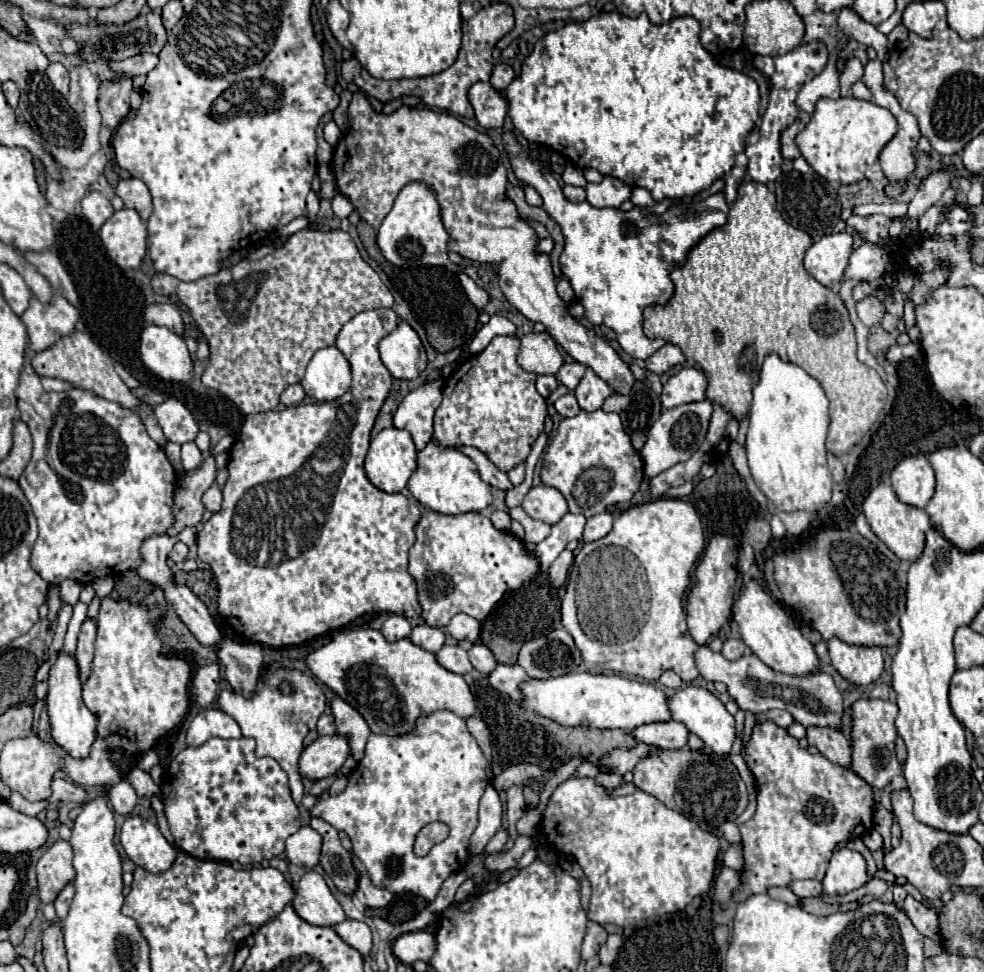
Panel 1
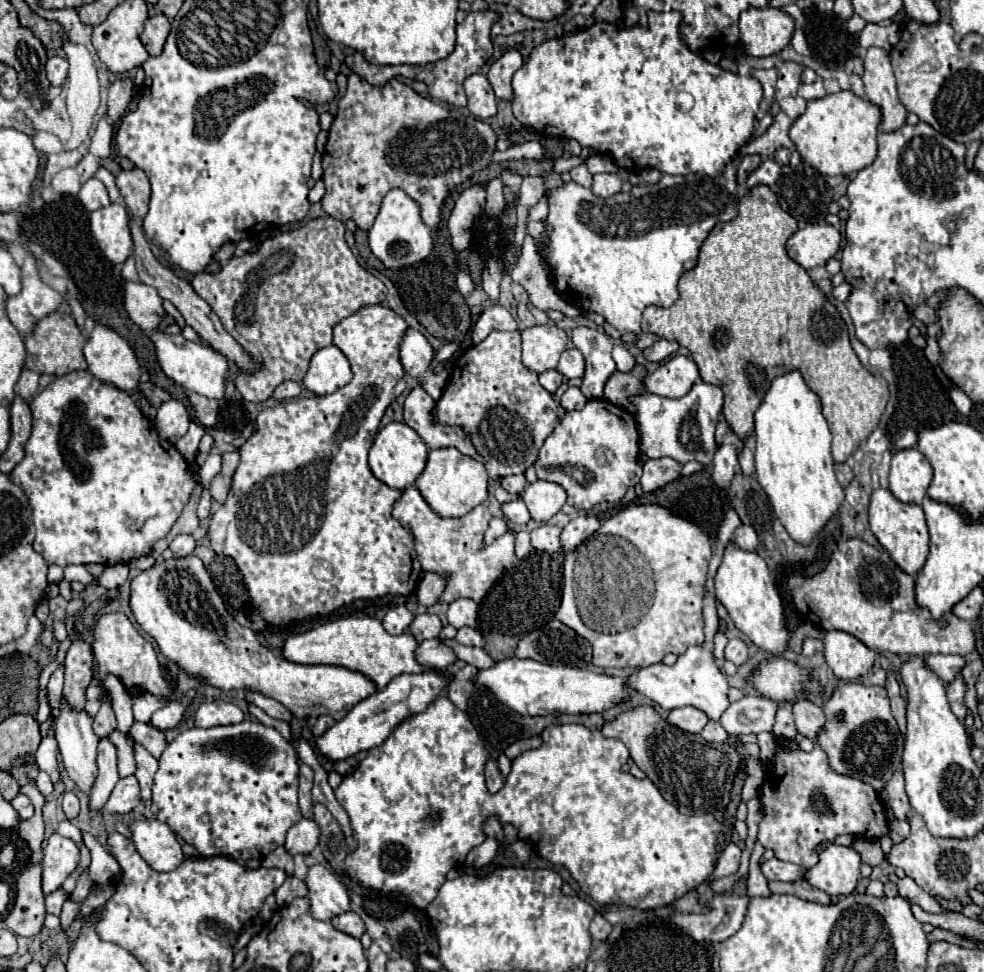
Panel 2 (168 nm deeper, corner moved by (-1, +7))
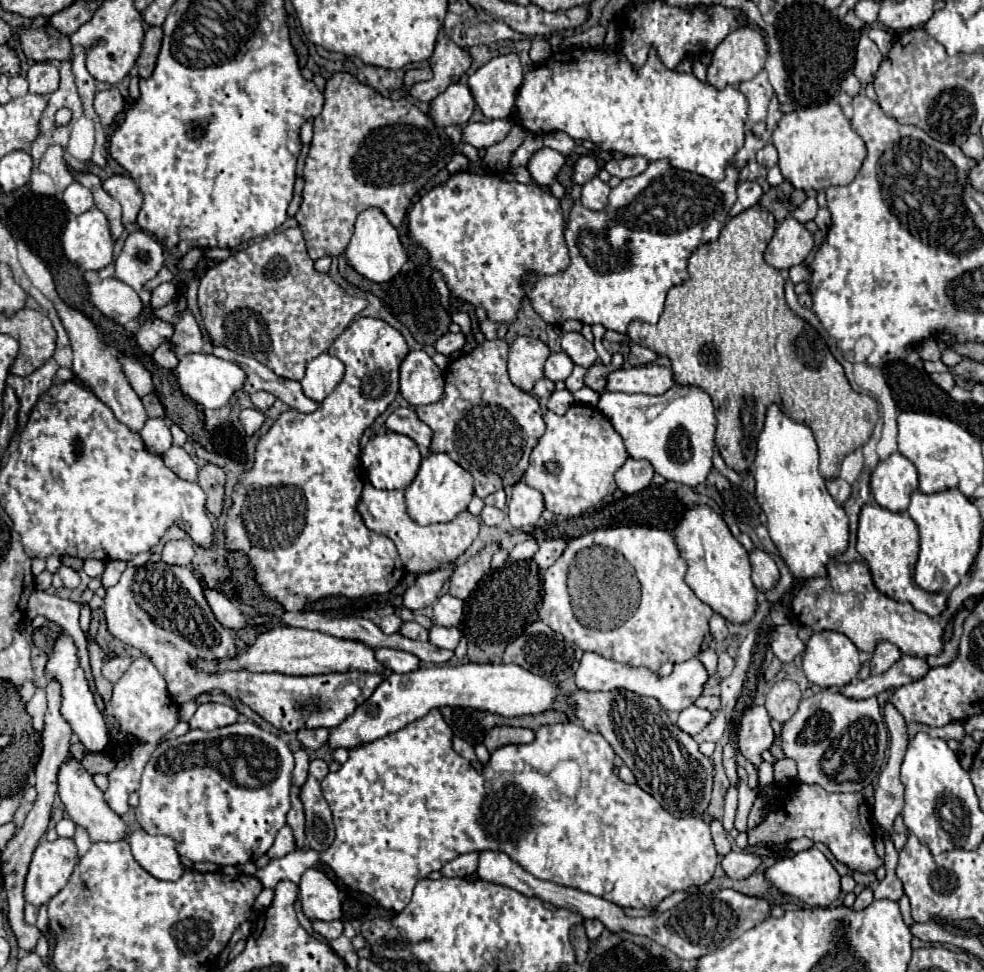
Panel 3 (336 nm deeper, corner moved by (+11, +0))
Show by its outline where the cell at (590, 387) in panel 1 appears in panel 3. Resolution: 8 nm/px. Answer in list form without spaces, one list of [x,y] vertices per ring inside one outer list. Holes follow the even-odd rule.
[[[561,332],[561,348],[575,364],[581,364],[583,368],[589,368],[597,360],[593,342],[585,340],[581,332]]]

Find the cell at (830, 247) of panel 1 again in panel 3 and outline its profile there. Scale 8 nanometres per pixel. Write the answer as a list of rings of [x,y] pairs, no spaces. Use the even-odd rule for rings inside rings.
[[[785,218],[767,244],[765,262],[777,270],[801,264],[813,248],[813,236],[795,218]]]

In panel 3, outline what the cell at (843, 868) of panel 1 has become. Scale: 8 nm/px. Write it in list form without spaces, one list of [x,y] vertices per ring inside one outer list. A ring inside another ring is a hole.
[[[809,848],[803,852],[797,852],[789,858],[779,858],[773,866],[765,868],[765,878],[773,884],[773,888],[777,888],[781,894],[791,896],[791,898],[799,898],[803,900],[807,906],[829,906],[833,904],[839,894],[839,874],[833,868],[833,864],[817,850],[817,848]]]

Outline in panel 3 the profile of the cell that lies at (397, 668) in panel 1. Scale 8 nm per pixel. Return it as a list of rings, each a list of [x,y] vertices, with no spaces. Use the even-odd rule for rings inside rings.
[[[271,626],[261,632],[251,646],[237,652],[233,658],[213,658],[213,660],[193,660],[193,666],[207,672],[219,674],[225,670],[247,670],[247,672],[279,672],[289,676],[313,676],[325,674],[325,670],[365,670],[365,672],[383,672],[383,666],[375,660],[373,648],[353,640],[335,640],[323,632],[293,628],[293,626]]]

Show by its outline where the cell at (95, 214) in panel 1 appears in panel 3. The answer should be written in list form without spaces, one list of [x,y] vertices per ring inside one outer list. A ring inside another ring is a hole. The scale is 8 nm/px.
[[[73,182],[73,184],[69,184],[65,188],[63,202],[65,202],[65,206],[67,206],[67,210],[71,214],[83,214],[83,212],[93,208],[91,192],[83,184],[79,184],[79,182]]]

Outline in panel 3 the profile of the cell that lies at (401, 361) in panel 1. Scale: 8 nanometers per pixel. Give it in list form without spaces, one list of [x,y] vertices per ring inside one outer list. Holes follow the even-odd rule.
[[[411,350],[401,364],[401,394],[411,406],[439,402],[445,394],[443,372],[423,350]]]

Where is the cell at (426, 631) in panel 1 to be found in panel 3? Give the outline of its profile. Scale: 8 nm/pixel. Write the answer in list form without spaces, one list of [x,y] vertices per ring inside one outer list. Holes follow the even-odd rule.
[[[403,622],[403,626],[401,626],[401,630],[399,630],[403,636],[407,636],[407,638],[411,638],[411,640],[421,640],[421,642],[425,642],[427,640],[427,630],[423,628],[423,626],[419,626],[417,622]]]

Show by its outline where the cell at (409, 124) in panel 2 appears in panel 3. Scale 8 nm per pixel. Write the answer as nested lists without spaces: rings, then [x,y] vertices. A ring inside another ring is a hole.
[[[335,72],[325,86],[323,112],[313,120],[313,140],[303,170],[303,202],[295,214],[307,242],[307,252],[313,260],[323,256],[339,256],[353,232],[359,212],[365,208],[379,208],[387,220],[399,228],[411,206],[413,196],[427,184],[427,180],[445,168],[445,158],[453,156],[461,140],[461,128],[439,128],[409,100],[389,100],[379,96],[367,84],[361,84],[349,72]]]

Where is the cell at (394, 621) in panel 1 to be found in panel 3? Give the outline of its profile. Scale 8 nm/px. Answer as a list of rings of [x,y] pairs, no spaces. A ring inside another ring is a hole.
[[[387,614],[383,620],[381,620],[381,630],[385,632],[385,634],[393,634],[393,632],[399,632],[399,628],[401,628],[401,624],[403,624],[403,620],[397,616],[397,614]]]

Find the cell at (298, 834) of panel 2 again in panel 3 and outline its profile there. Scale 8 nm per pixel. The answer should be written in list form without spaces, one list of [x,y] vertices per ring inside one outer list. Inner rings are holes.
[[[283,826],[275,838],[275,844],[269,848],[267,856],[269,858],[283,858],[285,854],[293,852],[295,850],[295,838],[293,838],[293,832],[289,826]]]

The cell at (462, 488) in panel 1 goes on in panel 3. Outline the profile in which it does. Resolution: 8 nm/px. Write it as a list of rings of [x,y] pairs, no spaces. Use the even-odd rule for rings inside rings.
[[[431,454],[423,458],[417,478],[405,490],[407,514],[417,524],[437,524],[437,522],[451,522],[459,512],[467,510],[469,500],[473,498],[473,480],[471,474],[459,464],[455,464],[449,456]]]

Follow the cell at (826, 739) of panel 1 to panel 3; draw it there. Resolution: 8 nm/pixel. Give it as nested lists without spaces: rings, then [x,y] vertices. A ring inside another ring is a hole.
[[[779,680],[771,686],[765,698],[765,708],[773,720],[783,724],[783,720],[789,720],[797,712],[799,700],[801,700],[799,686],[791,680]]]

